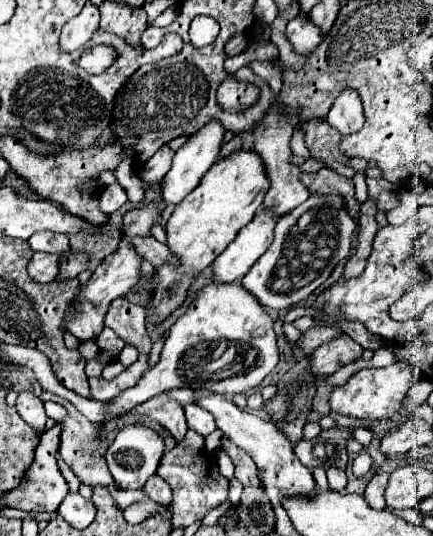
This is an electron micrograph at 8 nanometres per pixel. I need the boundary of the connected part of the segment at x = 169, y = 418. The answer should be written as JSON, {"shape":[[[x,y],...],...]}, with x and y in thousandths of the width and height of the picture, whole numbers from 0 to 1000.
{"shape":[[[367,735],[358,743],[349,743],[344,750],[335,750],[330,757],[316,757],[312,765],[303,765],[303,772],[321,772],[321,776],[344,776],[353,784],[363,784],[367,791],[376,791],[404,821],[423,821],[427,806],[432,806],[432,787],[427,787],[427,769],[423,757],[390,743],[386,735]]]}

